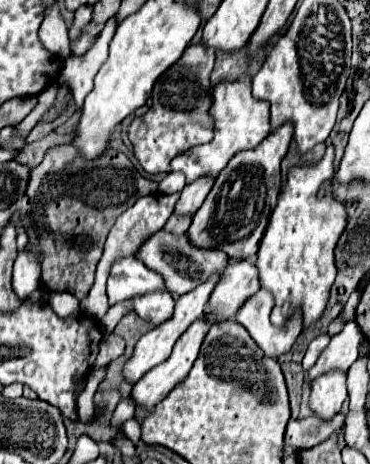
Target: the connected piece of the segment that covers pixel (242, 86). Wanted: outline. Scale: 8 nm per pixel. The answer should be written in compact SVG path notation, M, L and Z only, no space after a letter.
M248 77L238 81L222 81L212 91L210 117L214 121L214 139L204 145L194 145L172 159L172 171L182 171L186 183L198 179L198 175L216 175L228 165L228 161L242 149L254 149L270 134L270 103L256 101L252 97L252 83Z

